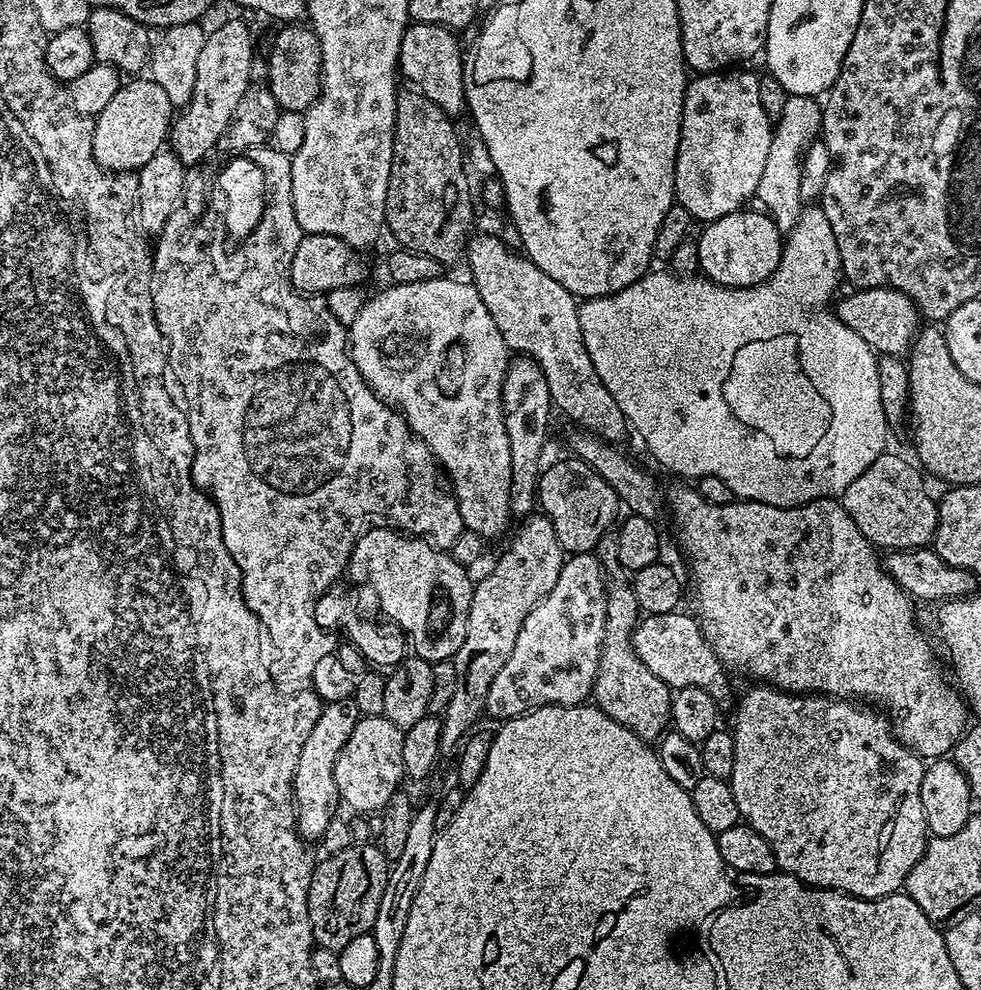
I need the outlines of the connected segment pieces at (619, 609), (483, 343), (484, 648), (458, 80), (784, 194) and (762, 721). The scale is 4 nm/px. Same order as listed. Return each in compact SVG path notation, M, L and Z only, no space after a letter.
M615 533L604 534L594 550L594 555L603 571L610 577L606 584L608 597L604 645L600 651L596 681L592 687L595 707L601 708L610 718L614 718L614 722L638 734L638 738L649 742L659 741L670 728L673 689L666 682L662 682L658 674L650 674L650 670L642 666L642 658L638 658L638 654L632 649L632 632L638 623L638 609L629 581L618 562Z
M441 278L413 284L389 283L388 288L382 289L377 296L369 295L365 299L362 310L358 310L354 322L348 328L348 351L352 353L354 366L360 371L365 382L372 387L374 395L379 400L391 404L403 416L412 433L432 451L432 456L450 485L451 495L456 498L456 505L464 519L465 529L476 532L479 536L491 538L498 535L507 526L508 520L510 521L510 438L506 438L506 422L502 410L502 382L506 378L510 349L498 331L498 326L494 326L494 318L490 310L486 310L486 302L482 302L476 287L470 282L464 281L463 284L460 280L448 279Z
M532 514L521 524L524 525L517 530L508 549L497 558L492 573L475 581L466 638L454 657L458 682L450 706L446 706L440 721L441 753L455 753L461 741L477 727L476 719L485 715L484 703L486 694L490 694L490 682L494 682L494 674L498 674L506 658L510 658L518 630L522 630L522 622L526 622L526 614L554 590L554 582L558 582L558 574L562 574L566 553L548 517Z
M409 23L408 29L402 34L402 46L400 47L400 63L398 72L401 77L404 76L409 85L415 88L417 92L426 94L436 105L447 112L449 116L459 117L459 112L465 111L464 103L464 81L466 79L466 60L460 57L460 44L456 41L457 33L450 28L434 26L433 24Z
M811 96L789 97L788 109L788 113L775 123L769 157L766 158L766 167L762 170L761 181L755 194L755 199L761 202L759 205L768 213L784 236L792 232L804 209L799 193L801 162L804 149L807 148L811 138L821 131L823 112L819 101Z
M771 686L752 687L756 688L750 689L740 701L735 701L736 721L730 725L734 738L734 770L730 783L734 790L734 802L738 802L741 821L758 830L758 834L770 842L770 850L774 850L779 871L803 884L809 884L811 888L832 888L848 896L857 896L860 900L877 900L901 891L910 870L914 870L918 858L922 858L930 839L926 814L922 811L925 761L897 738L887 715L875 707L850 700L837 700L835 696L781 692Z

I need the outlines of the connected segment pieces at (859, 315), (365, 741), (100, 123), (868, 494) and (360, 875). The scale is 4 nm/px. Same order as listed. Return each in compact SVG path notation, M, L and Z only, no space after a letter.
M862 288L849 291L849 296L841 295L834 311L840 320L858 338L862 338L879 355L903 357L911 349L912 341L922 324L922 317L916 310L916 303L896 288Z
M365 716L354 726L354 732L342 746L342 754L338 754L338 762L334 766L334 778L338 782L340 799L346 805L349 804L356 814L379 813L390 802L390 798L401 787L400 780L405 779L404 763L402 762L402 742L404 732L394 722L390 722L384 716Z
M151 78L129 80L132 80L129 84L128 81L121 83L106 110L96 115L92 125L92 156L101 168L110 172L135 173L146 166L146 162L165 147L174 119L174 105L158 82Z
M885 450L842 494L846 514L854 518L854 526L880 550L901 552L911 548L926 548L935 541L938 526L938 500L924 485L926 476L911 459Z
M375 843L354 844L333 856L324 856L312 869L308 913L313 941L331 952L341 952L353 938L372 931L390 871L389 857Z

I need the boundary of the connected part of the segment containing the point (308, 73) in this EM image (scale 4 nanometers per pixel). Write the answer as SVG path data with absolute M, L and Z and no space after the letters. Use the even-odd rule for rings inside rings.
M288 22L272 40L272 49L266 52L268 76L266 85L274 101L285 112L307 112L320 93L320 71L322 70L322 46L311 27L300 22Z

